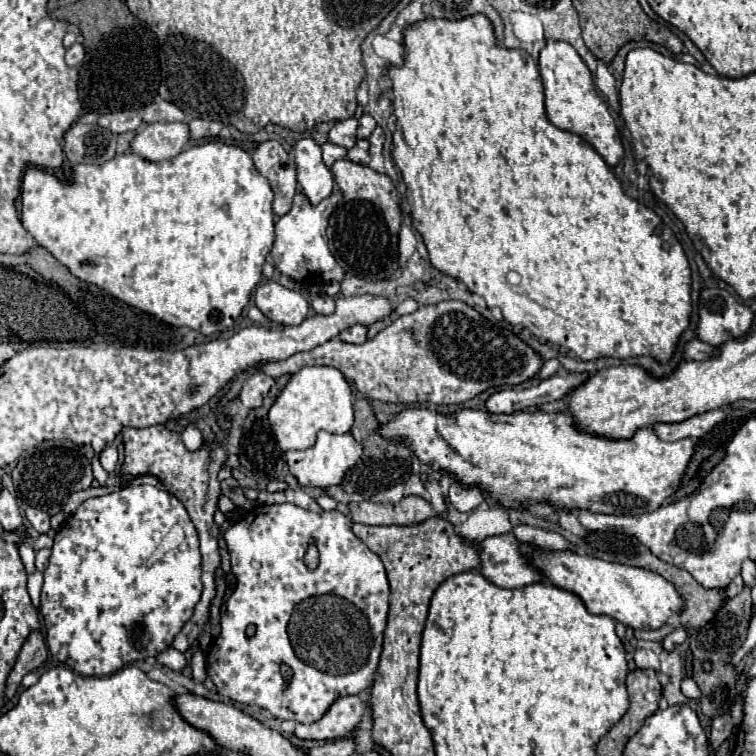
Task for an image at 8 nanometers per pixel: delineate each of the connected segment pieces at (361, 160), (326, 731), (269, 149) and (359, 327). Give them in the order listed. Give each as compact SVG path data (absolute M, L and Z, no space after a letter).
M358 140L356 146L352 150L348 150L348 158L352 162L358 162L358 164L368 164L370 162L370 142L368 140Z
M360 696L338 698L326 714L312 724L296 724L296 736L302 740L332 740L344 738L354 732L366 712L366 704Z
M278 140L262 142L256 154L252 154L252 160L274 190L274 214L284 216L292 208L292 198L298 190L296 164Z
M354 324L354 326L346 328L344 332L340 332L340 340L350 342L350 344L364 344L366 332L368 332L368 328L364 324Z

